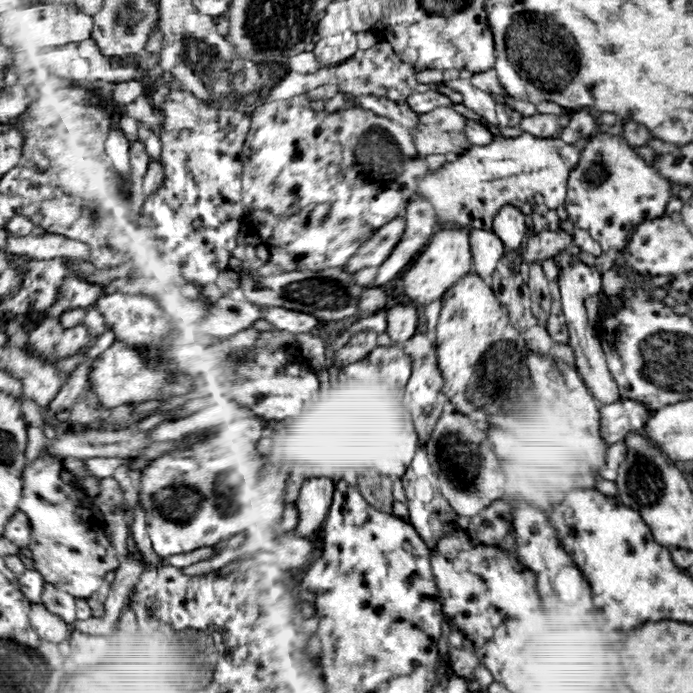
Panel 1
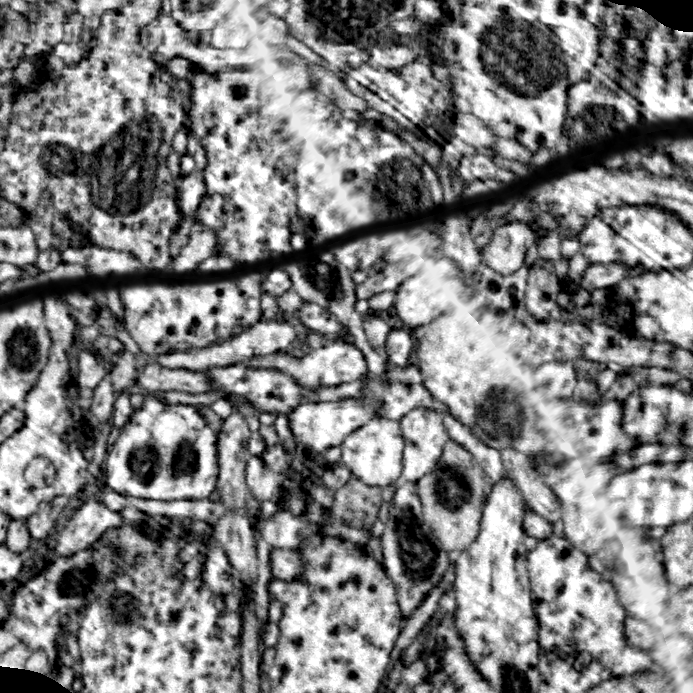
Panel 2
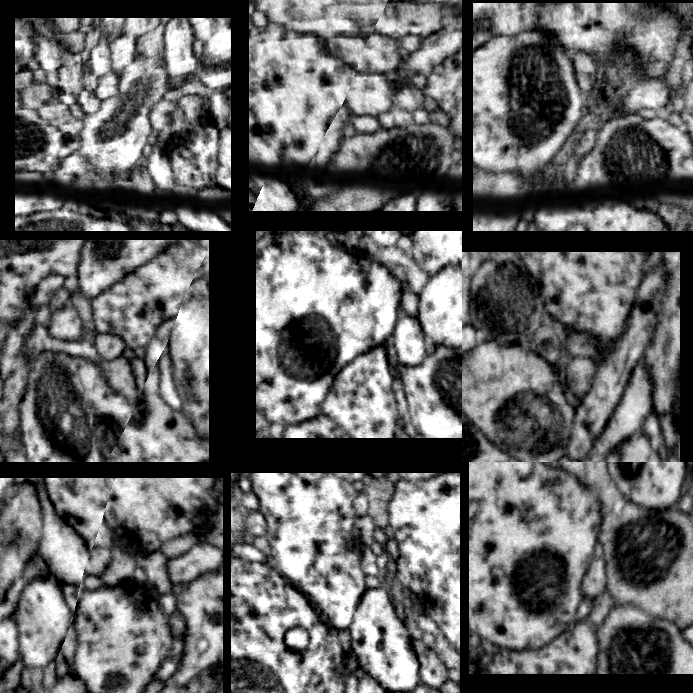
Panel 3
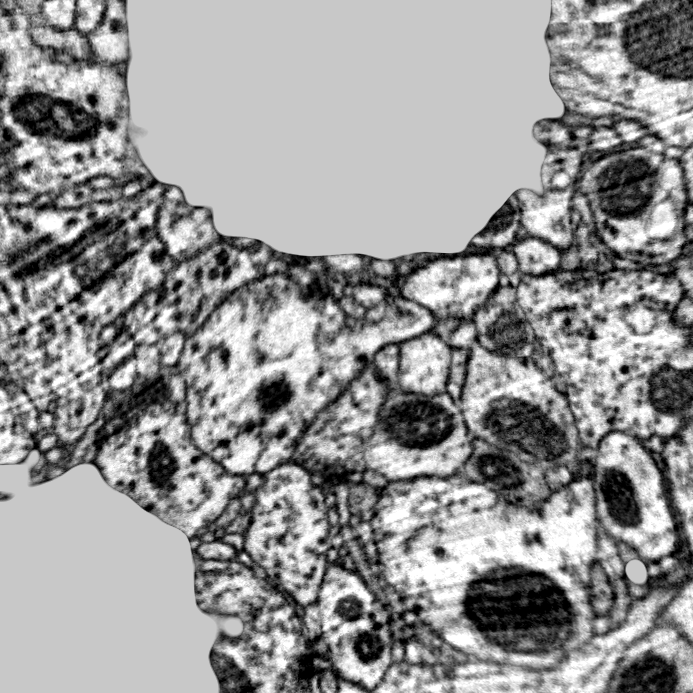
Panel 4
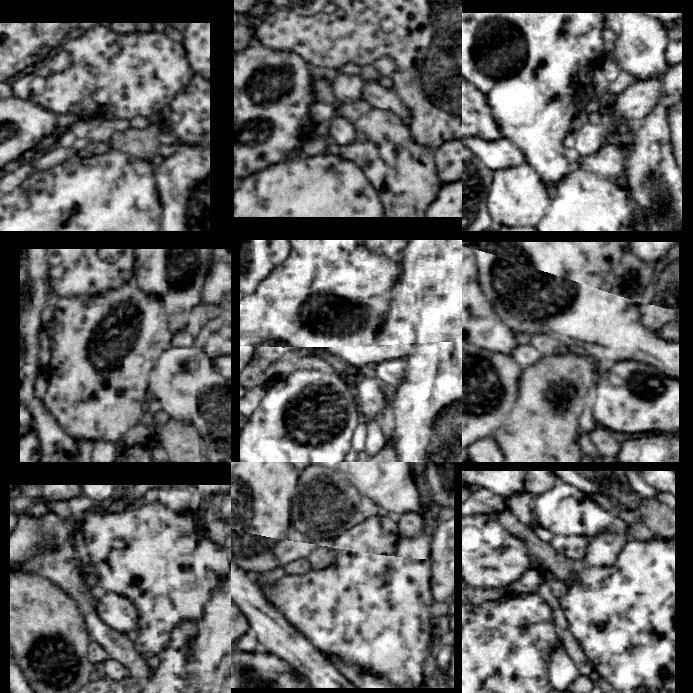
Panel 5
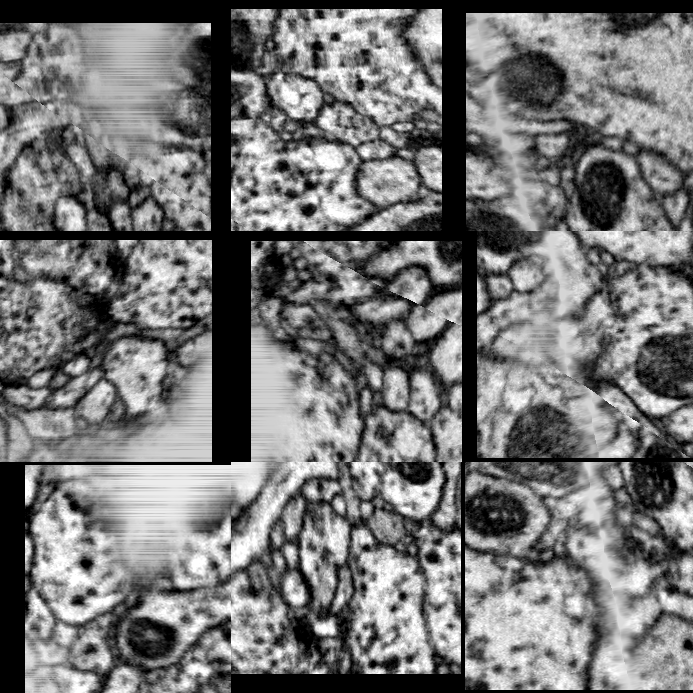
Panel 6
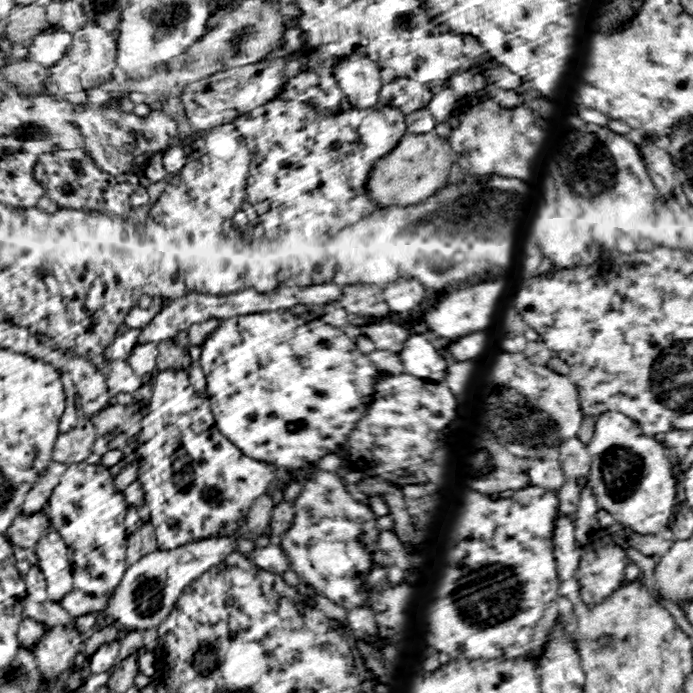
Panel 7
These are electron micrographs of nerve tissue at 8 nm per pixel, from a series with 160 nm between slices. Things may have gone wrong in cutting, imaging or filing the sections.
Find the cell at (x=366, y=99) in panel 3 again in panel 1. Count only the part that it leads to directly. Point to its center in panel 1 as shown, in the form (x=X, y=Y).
(x=335, y=49)

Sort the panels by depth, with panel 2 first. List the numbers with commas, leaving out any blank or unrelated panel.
2, 1, 6, 7, 4, 5, 3

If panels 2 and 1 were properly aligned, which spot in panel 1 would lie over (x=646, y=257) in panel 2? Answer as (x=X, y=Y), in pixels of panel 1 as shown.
(x=613, y=212)

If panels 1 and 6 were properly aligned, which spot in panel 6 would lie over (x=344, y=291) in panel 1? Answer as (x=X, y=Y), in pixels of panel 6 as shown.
(x=383, y=337)

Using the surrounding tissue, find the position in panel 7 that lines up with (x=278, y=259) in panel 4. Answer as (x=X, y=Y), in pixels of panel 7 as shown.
(x=281, y=284)

